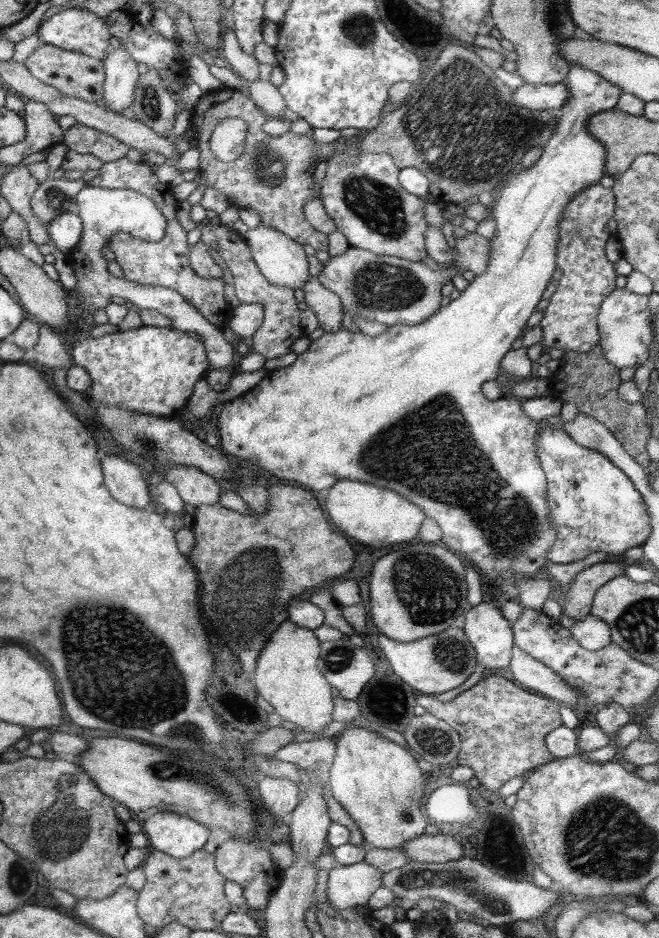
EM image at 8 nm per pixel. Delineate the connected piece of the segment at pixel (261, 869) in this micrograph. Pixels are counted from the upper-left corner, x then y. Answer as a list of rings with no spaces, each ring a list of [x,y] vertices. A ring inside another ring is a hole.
[[[230,838],[218,846],[214,856],[216,871],[225,881],[240,884],[244,889],[247,909],[260,915],[268,905],[272,893],[280,886],[282,879],[282,871],[276,868],[268,850],[262,849],[261,841]]]

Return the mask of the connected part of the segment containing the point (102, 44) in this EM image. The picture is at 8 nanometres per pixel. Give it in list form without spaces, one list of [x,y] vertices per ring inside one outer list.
[[[71,7],[42,22],[39,38],[48,44],[71,51],[80,51],[100,61],[110,48],[110,31],[96,13],[80,7]]]

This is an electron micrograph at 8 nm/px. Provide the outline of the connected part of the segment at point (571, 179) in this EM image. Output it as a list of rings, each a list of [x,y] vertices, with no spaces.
[[[572,63],[569,65],[568,74],[564,80],[568,92],[568,99],[562,105],[562,116],[557,120],[556,131],[548,139],[542,154],[530,167],[518,168],[507,178],[503,186],[498,189],[495,203],[490,208],[490,217],[496,222],[496,234],[490,239],[490,257],[488,267],[484,273],[476,275],[469,282],[466,289],[458,298],[451,300],[447,306],[441,306],[432,317],[419,324],[396,324],[388,327],[378,336],[369,336],[358,330],[349,332],[342,326],[337,332],[323,333],[317,340],[311,342],[306,352],[300,354],[298,359],[288,367],[279,369],[268,369],[261,383],[254,386],[252,390],[244,393],[233,400],[224,401],[222,411],[217,418],[218,431],[220,433],[219,443],[222,444],[226,454],[246,459],[254,465],[271,472],[278,478],[288,483],[294,483],[307,488],[311,492],[329,489],[340,479],[350,479],[362,482],[370,482],[376,486],[398,490],[402,496],[418,504],[426,517],[434,518],[440,525],[442,531],[441,544],[466,559],[474,566],[483,578],[501,578],[502,571],[513,571],[519,576],[541,576],[544,573],[544,565],[548,563],[548,549],[552,547],[556,539],[556,530],[548,518],[548,484],[546,474],[541,468],[539,458],[536,454],[536,433],[540,433],[540,426],[531,419],[522,404],[517,400],[502,400],[494,402],[487,400],[482,395],[482,384],[498,376],[502,358],[512,349],[513,342],[526,330],[526,324],[530,316],[534,314],[536,306],[542,300],[542,294],[550,283],[550,279],[556,272],[556,244],[560,242],[560,220],[564,218],[564,208],[576,196],[576,192],[582,192],[584,188],[596,184],[603,176],[607,175],[604,170],[606,150],[604,143],[596,139],[588,132],[588,122],[597,112],[608,111],[616,108],[620,96],[624,93],[620,87],[612,85],[610,81],[598,75],[598,73]]]

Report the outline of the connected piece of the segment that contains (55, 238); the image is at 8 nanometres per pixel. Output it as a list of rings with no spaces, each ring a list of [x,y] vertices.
[[[61,212],[47,226],[51,243],[62,252],[75,248],[81,240],[82,230],[82,219],[76,212]]]

